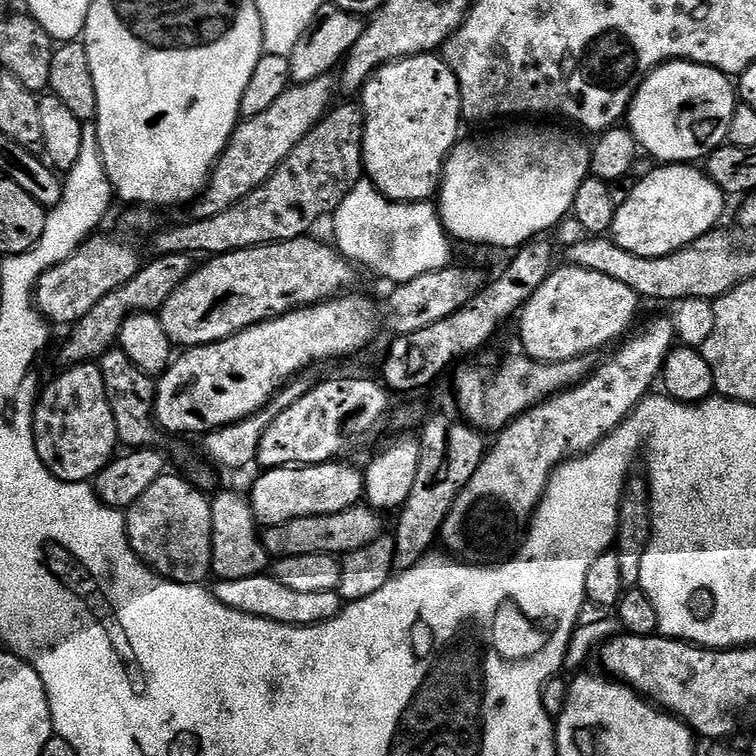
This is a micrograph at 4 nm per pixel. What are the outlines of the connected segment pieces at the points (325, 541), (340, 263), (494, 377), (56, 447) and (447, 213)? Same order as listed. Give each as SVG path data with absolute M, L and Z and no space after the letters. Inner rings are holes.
M361 502L354 508L347 508L338 514L314 514L310 518L290 518L290 522L278 522L263 529L264 549L269 557L302 558L302 554L326 554L343 558L354 550L362 550L379 536L385 535L386 528L381 513Z
M305 234L297 240L280 240L277 244L262 244L259 248L247 248L205 259L204 265L193 270L186 282L182 282L182 286L178 286L178 290L166 298L159 310L166 338L170 338L173 346L184 350L200 348L203 344L230 338L235 332L261 324L263 320L271 320L273 316L285 316L295 308L309 308L311 304L321 304L324 300L334 300L347 293L351 289L348 287L356 280L357 269L352 261L341 256L331 243L319 244L312 238Z
M517 354L500 364L500 369L492 373L488 368L464 368L456 376L456 400L460 403L459 415L467 423L481 433L499 433L508 427L512 421L518 419L523 412L528 412L535 404L540 404L549 396L555 396L557 392L563 392L565 388L572 388L576 384L583 384L584 379L591 374L594 367L592 356L579 356L566 362L554 362L553 364L540 364L529 356Z
M99 363L74 364L63 370L35 401L32 433L40 461L64 483L82 484L95 478L117 451L114 414L106 398Z
M508 128L501 136L466 140L457 143L448 155L438 189L440 221L445 232L456 242L465 240L468 244L519 249L541 234L548 234L563 216L571 213L578 186L590 176L589 145L560 128Z

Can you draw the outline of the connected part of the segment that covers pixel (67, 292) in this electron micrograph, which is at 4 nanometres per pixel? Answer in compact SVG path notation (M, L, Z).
M132 206L120 216L117 236L100 236L93 234L76 249L76 253L62 262L58 262L50 270L43 272L36 280L34 303L36 311L48 321L49 325L65 324L71 326L78 323L106 294L118 290L142 266L140 252L136 249L136 236L148 238L157 231L157 213L151 208Z

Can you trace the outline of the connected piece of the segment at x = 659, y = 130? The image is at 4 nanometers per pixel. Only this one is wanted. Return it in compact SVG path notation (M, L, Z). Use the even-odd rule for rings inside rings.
M674 60L661 64L645 76L626 113L627 127L632 129L637 145L656 162L687 164L703 161L728 139L730 118L738 103L738 92L727 75L704 64L689 64L687 60Z

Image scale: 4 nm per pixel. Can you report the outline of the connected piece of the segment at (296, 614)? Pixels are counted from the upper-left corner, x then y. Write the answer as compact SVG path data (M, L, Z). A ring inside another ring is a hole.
M261 574L254 578L221 580L215 586L217 587L214 588L216 600L228 608L245 612L251 616L261 616L279 624L291 624L293 628L325 624L327 620L337 616L342 607L339 591L309 594L298 590L289 590L270 574Z

